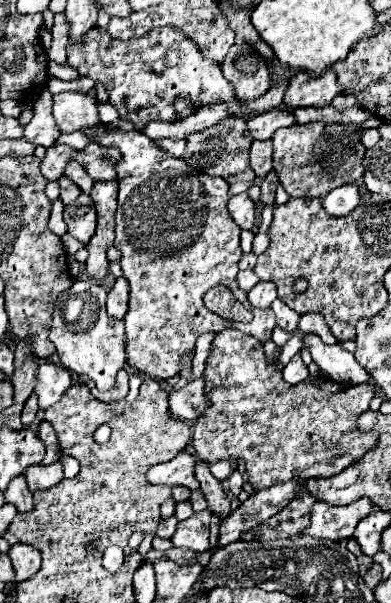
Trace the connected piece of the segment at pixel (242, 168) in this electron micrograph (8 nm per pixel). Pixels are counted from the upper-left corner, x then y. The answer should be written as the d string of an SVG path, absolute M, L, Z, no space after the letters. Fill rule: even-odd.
M205 130L189 134L187 138L187 148L183 152L183 160L189 162L189 166L197 172L203 172L207 176L221 176L229 184L229 196L247 192L253 186L255 172L249 166L249 148L253 138L249 138L249 132L229 132L223 138L209 138L205 140Z

